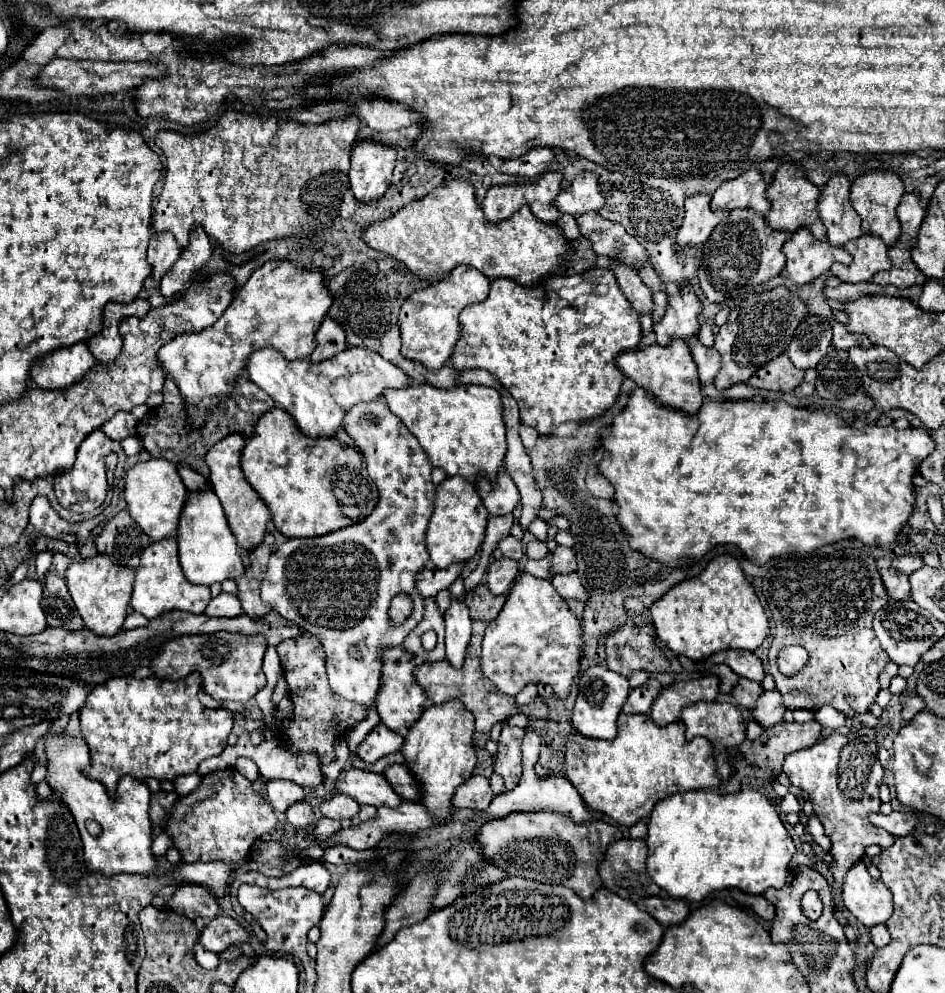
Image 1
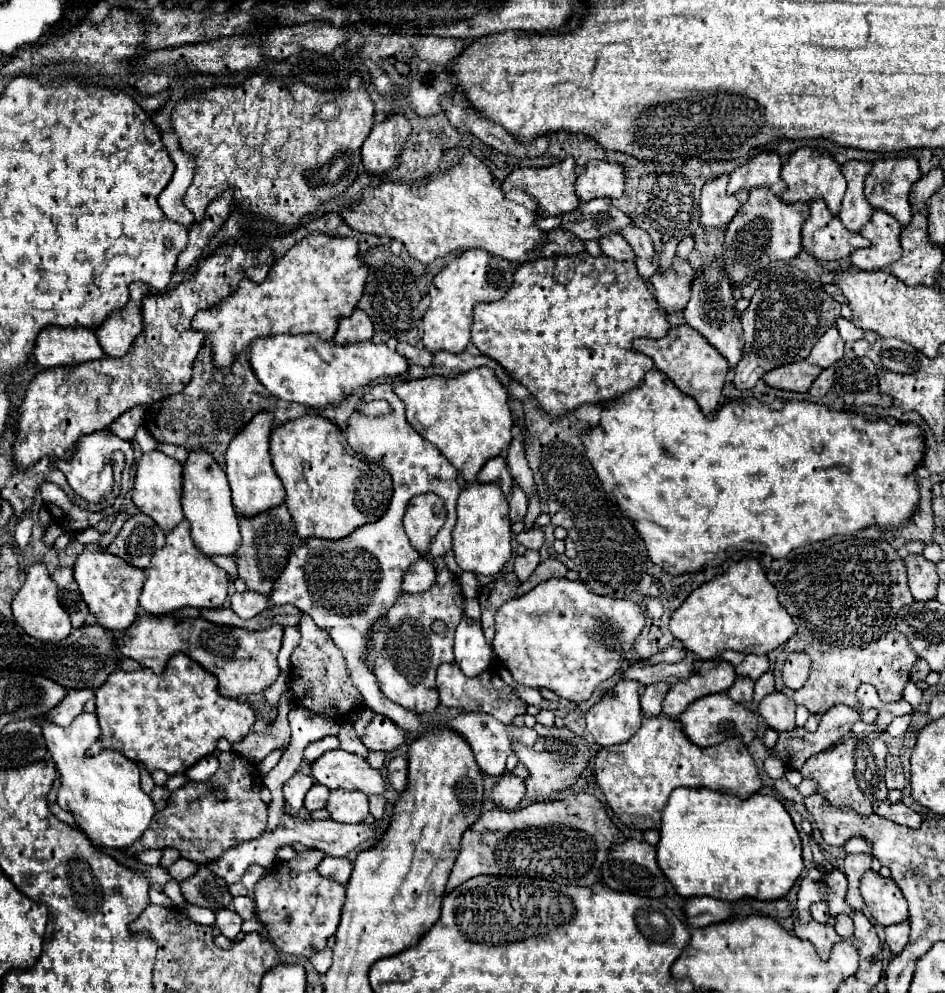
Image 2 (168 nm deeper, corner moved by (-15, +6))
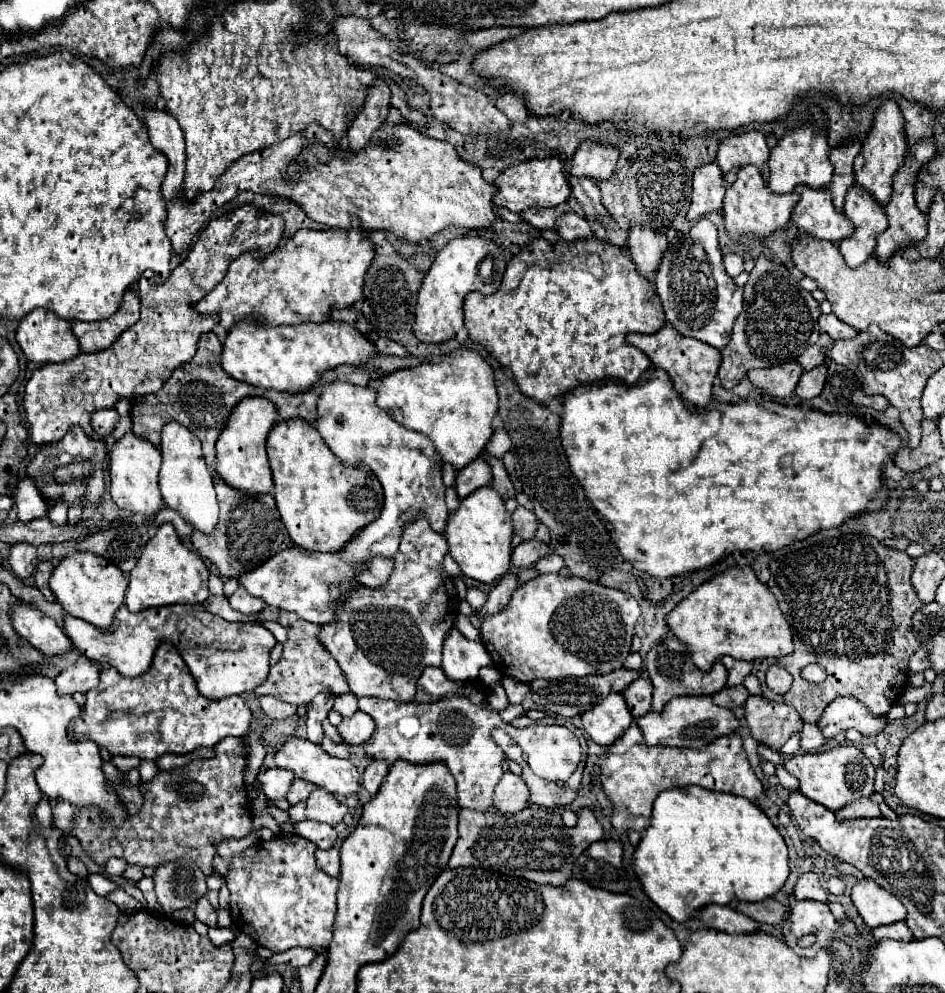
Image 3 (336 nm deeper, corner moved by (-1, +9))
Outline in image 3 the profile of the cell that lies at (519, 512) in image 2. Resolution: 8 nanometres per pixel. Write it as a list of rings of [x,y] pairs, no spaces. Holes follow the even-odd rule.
[[[486,457],[486,461],[490,463],[492,475],[494,475],[492,487],[502,495],[504,501],[514,499],[514,497],[516,497],[516,491],[514,491],[514,485],[512,485],[512,481],[510,481],[506,469],[504,469],[504,463],[502,463],[500,459],[494,459],[494,457]]]

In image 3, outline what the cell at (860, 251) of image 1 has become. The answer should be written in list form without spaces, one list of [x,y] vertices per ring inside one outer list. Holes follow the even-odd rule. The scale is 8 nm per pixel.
[[[854,185],[846,195],[844,215],[854,223],[854,233],[838,243],[848,267],[858,267],[874,255],[876,237],[886,231],[888,219],[884,209],[866,193],[862,187]]]

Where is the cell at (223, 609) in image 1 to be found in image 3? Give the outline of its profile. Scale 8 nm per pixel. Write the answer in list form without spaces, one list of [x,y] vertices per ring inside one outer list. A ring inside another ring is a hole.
[[[238,587],[238,589],[228,597],[228,601],[230,601],[232,609],[236,609],[236,611],[240,611],[240,613],[244,613],[244,615],[260,613],[260,611],[266,607],[266,603],[264,603],[262,599],[252,597],[252,595],[246,593],[246,589],[242,589],[242,587]]]

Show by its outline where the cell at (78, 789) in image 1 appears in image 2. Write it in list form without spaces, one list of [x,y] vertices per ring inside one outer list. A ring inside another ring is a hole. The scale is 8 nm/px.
[[[82,712],[68,728],[62,728],[44,718],[40,720],[40,726],[46,748],[52,754],[60,774],[60,808],[72,812],[78,826],[92,844],[118,850],[134,844],[144,834],[156,812],[152,798],[140,788],[138,766],[126,756],[120,756],[116,750],[102,750],[96,756],[86,756],[84,750],[88,750],[90,744],[94,744],[94,740],[100,736],[96,714]]]

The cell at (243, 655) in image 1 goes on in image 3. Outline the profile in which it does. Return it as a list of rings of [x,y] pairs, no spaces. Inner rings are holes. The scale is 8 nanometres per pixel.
[[[122,605],[116,611],[114,623],[106,631],[100,631],[94,625],[90,625],[82,619],[76,619],[72,615],[64,615],[64,631],[70,637],[70,641],[88,659],[108,663],[108,665],[116,667],[126,677],[142,675],[150,667],[150,661],[152,661],[154,651],[158,649],[158,645],[162,641],[170,641],[180,651],[184,663],[188,665],[190,673],[194,675],[198,691],[208,699],[222,699],[222,697],[228,697],[228,695],[240,695],[240,693],[246,693],[246,691],[254,691],[258,685],[262,685],[264,679],[268,677],[270,651],[276,645],[274,635],[264,625],[258,625],[258,623],[230,623],[230,621],[224,621],[222,617],[218,617],[218,615],[202,611],[200,605],[168,605],[168,607],[144,609],[144,611],[138,611],[138,613],[132,613]]]

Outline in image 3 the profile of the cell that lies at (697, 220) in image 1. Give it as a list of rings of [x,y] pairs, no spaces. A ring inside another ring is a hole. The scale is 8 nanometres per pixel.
[[[716,163],[702,165],[694,171],[692,179],[692,203],[686,219],[698,221],[706,213],[722,209],[722,199],[726,193],[726,181]]]

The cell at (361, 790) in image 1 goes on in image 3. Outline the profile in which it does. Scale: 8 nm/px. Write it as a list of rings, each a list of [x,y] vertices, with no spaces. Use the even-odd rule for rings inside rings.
[[[290,737],[276,751],[274,759],[276,759],[278,767],[292,771],[296,777],[300,777],[304,781],[310,781],[310,783],[314,783],[318,787],[324,787],[330,793],[336,793],[336,795],[358,795],[358,791],[360,791],[360,773],[358,773],[358,769],[346,759],[338,759],[338,757],[328,755],[326,751],[322,751],[320,745],[314,745],[308,739]]]

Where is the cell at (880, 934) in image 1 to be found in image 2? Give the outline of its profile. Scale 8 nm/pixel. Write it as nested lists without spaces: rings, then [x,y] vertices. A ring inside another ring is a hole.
[[[900,922],[900,924],[892,924],[886,928],[886,942],[892,950],[892,954],[900,954],[904,950],[904,946],[908,944],[908,934],[910,934],[910,924],[908,922]]]

